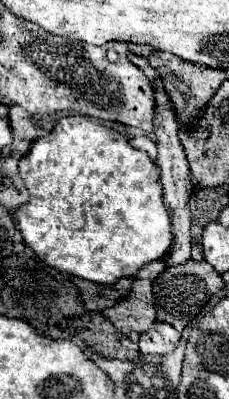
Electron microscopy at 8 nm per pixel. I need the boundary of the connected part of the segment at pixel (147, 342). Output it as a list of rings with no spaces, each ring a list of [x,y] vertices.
[[[154,321],[152,327],[140,335],[138,347],[140,347],[140,353],[164,355],[164,353],[170,353],[172,349],[176,349],[178,341],[180,341],[180,333],[172,325]]]

